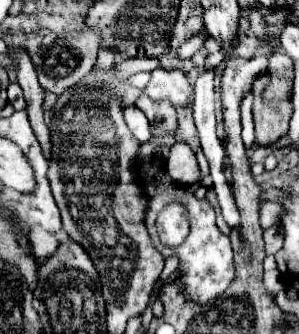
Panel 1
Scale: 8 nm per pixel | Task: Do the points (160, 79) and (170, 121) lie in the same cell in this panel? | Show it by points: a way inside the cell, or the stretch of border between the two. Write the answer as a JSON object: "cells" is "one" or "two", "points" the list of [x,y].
{"cells":"two","points":[[143,95],[148,96],[148,99],[151,99],[152,103],[168,102],[175,109]]}

